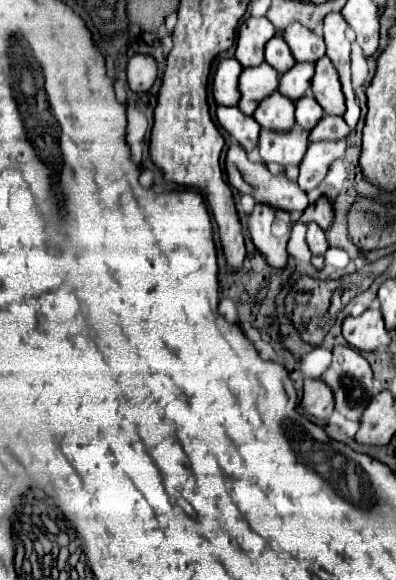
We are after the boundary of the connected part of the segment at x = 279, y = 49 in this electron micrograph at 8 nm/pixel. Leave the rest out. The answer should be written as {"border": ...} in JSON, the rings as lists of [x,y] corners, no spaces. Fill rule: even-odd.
{"border":[[[274,36],[268,44],[266,44],[266,62],[272,66],[272,68],[276,68],[276,72],[282,76],[282,74],[286,74],[294,64],[296,64],[296,60],[294,60],[294,56],[290,54],[290,48],[288,48],[288,44],[284,42],[284,38],[282,36]]]}

